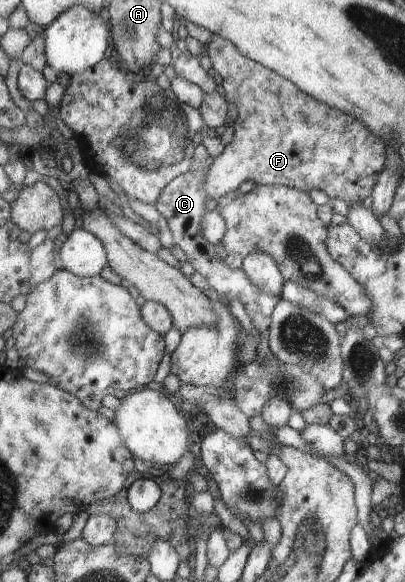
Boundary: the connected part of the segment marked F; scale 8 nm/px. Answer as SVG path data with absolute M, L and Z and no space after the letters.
M213 35L207 44L206 50L212 67L223 78L220 92L228 102L235 104L239 111L234 122L235 138L226 144L223 153L214 158L213 164L207 168L204 190L208 199L219 200L225 197L225 194L237 190L244 182L254 182L256 186L284 185L307 193L321 190L329 197L330 202L339 199L347 205L362 202L372 195L379 174L384 170L388 152L383 142L374 138L358 118L347 116L311 95L304 94L300 87L278 75L276 71L269 70L241 54L228 39Z

